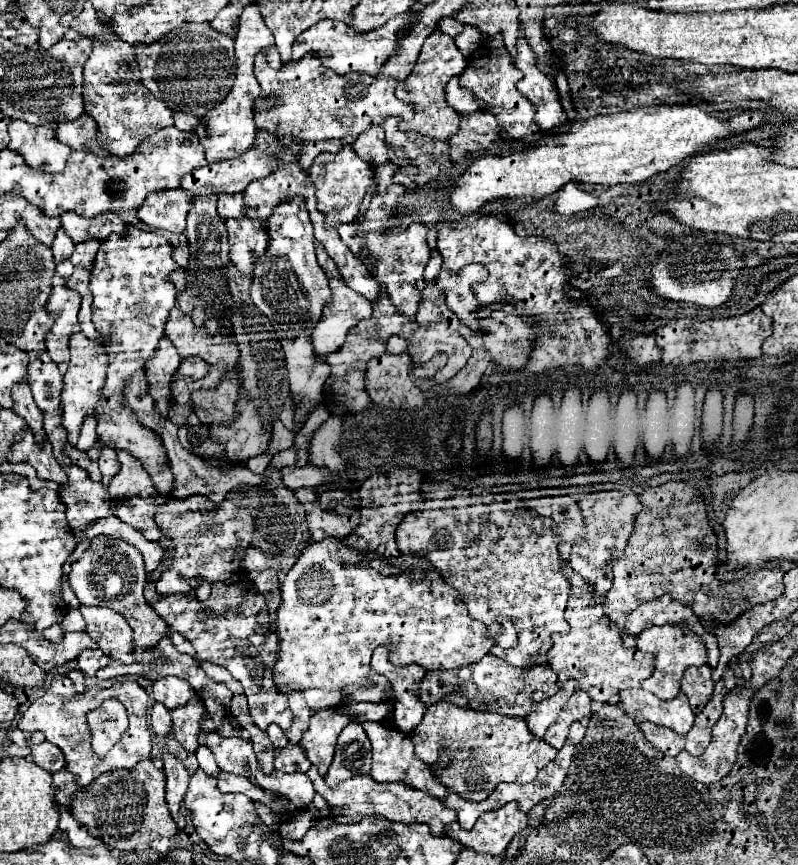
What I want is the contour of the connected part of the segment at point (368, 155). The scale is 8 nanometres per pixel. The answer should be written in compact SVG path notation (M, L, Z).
M381 125L373 127L367 135L357 137L352 146L359 157L367 163L381 165L389 159L389 151L387 151L387 145L385 145Z

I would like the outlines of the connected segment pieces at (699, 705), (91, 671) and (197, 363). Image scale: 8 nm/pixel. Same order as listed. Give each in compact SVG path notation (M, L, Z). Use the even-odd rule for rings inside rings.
M706 664L699 666L699 671L693 669L693 677L691 677L691 669L687 671L689 673L685 673L681 681L681 691L687 695L689 705L697 715L713 697L712 667ZM697 673L701 673L701 677Z
M95 649L95 651L83 651L79 657L79 669L85 673L85 675L95 675L101 667L105 667L109 663L109 657L101 653L101 649Z
M189 357L187 361L181 363L181 367L177 369L175 377L193 377L193 379L201 379L207 373L207 365L203 359L199 357Z

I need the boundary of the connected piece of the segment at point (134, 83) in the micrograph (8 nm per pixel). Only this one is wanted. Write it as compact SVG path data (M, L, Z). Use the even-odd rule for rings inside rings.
M95 41L83 71L85 113L97 121L97 141L115 157L131 155L151 133L173 125L173 111L141 83L135 49L125 41Z

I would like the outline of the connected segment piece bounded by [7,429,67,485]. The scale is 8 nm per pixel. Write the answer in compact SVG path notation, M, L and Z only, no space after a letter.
M23 429L21 433L17 433L17 437L15 437L15 441L7 453L7 461L9 463L25 461L25 463L35 467L37 477L57 481L59 485L67 483L67 477L65 477L61 465L53 457L51 443L47 439L43 443L37 443L33 439L31 429Z

